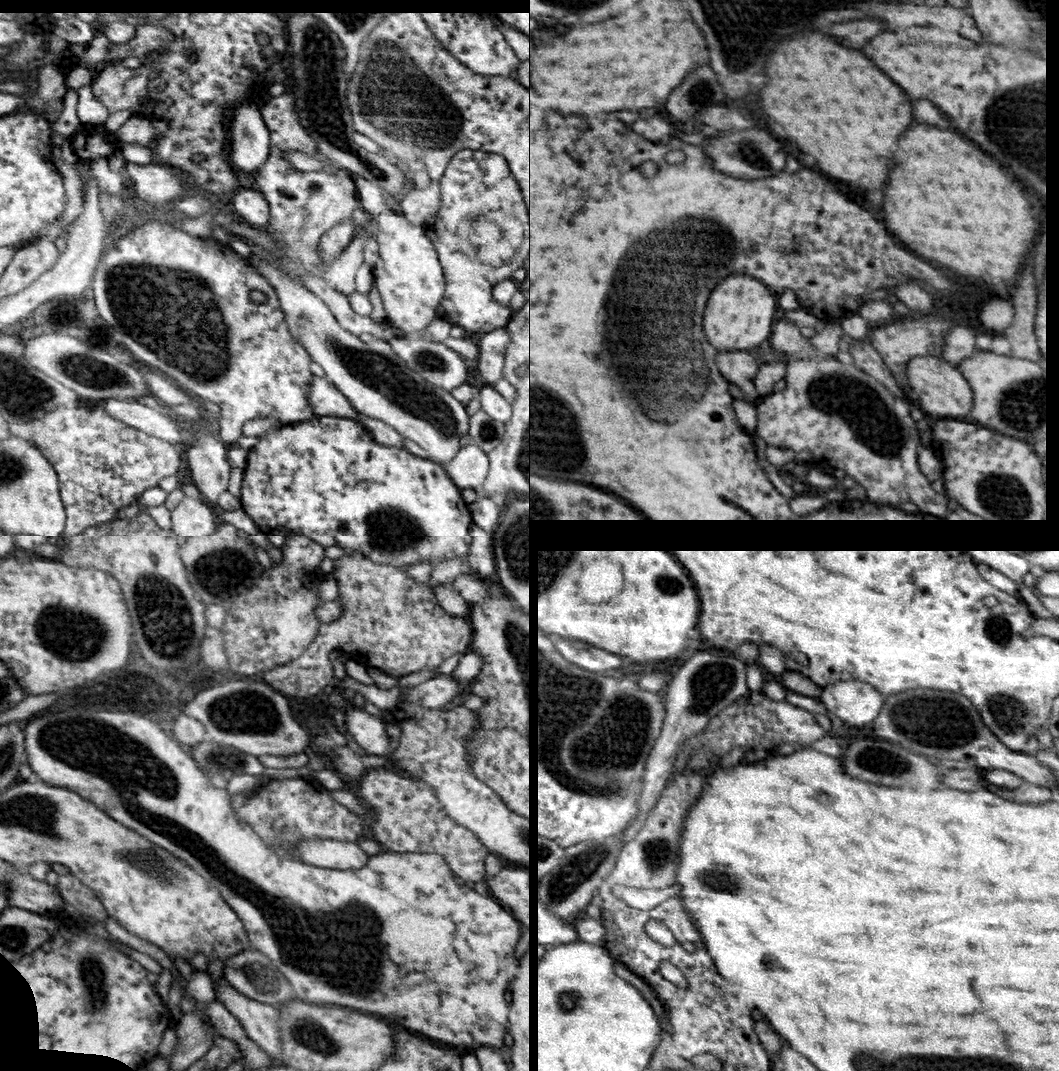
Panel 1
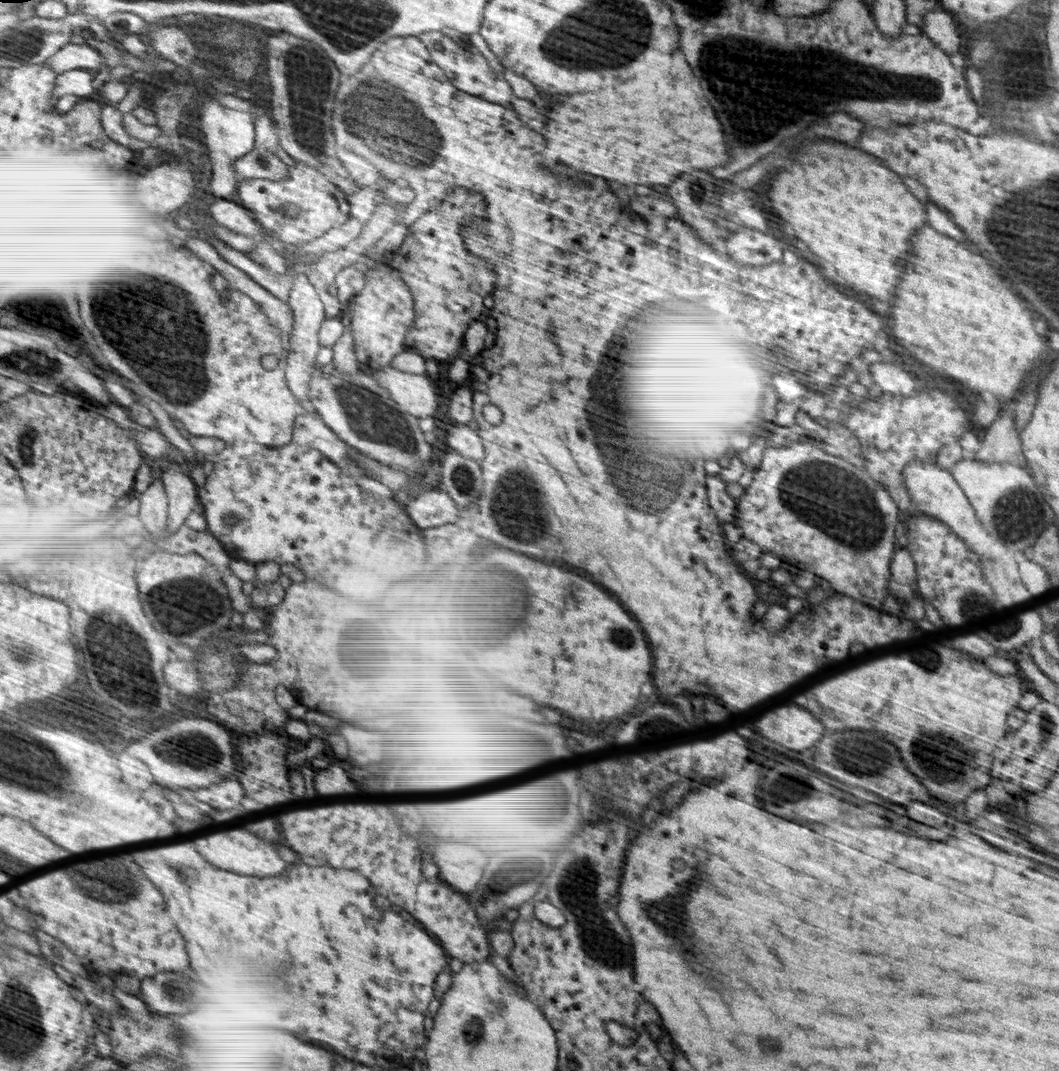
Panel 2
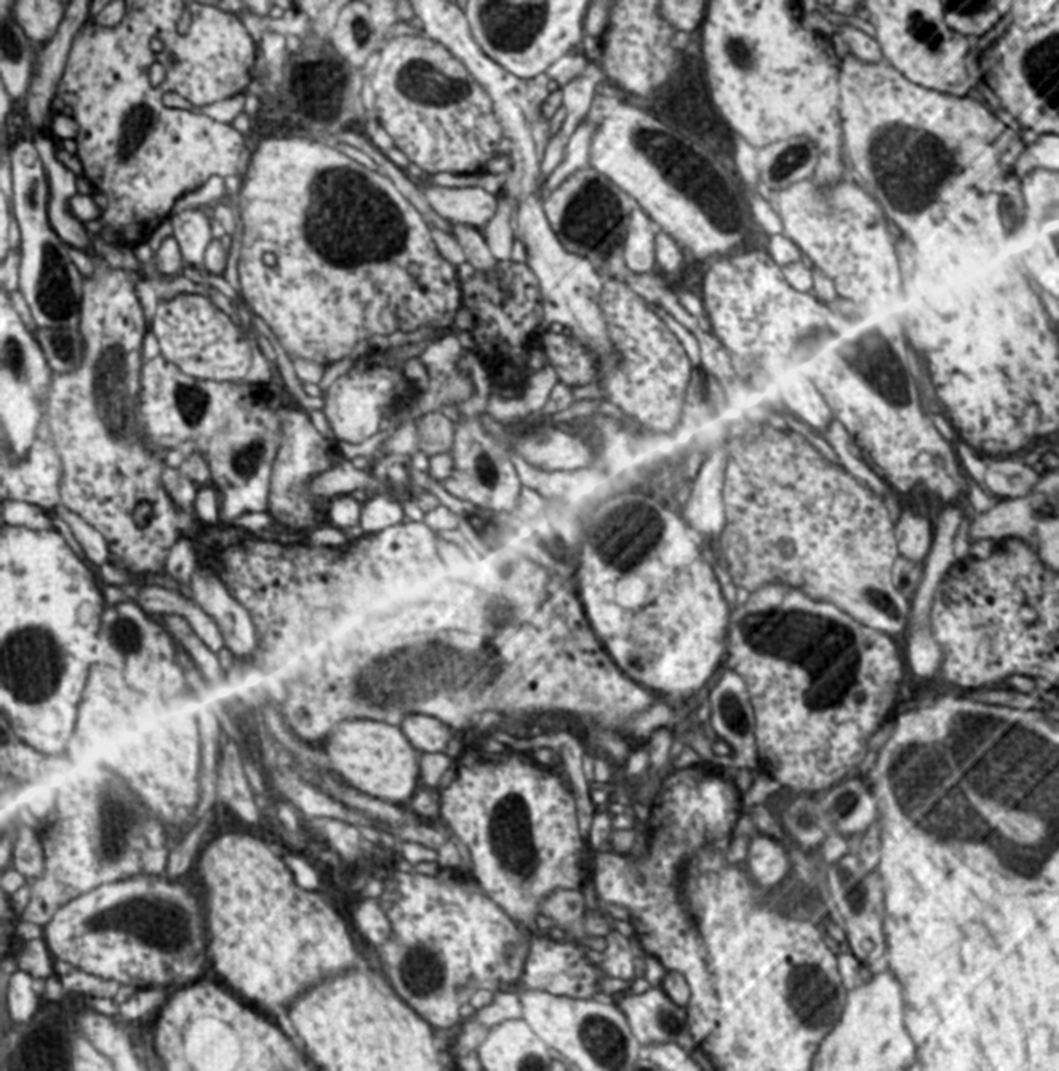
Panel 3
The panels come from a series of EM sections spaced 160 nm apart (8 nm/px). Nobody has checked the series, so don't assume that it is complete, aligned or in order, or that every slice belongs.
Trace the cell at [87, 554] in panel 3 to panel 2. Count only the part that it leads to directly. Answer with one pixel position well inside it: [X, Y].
[461, 62]

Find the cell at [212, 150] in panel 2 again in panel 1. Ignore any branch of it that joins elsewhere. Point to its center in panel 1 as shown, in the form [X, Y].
[248, 133]

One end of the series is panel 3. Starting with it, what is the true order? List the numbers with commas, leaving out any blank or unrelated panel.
3, 2, 1

